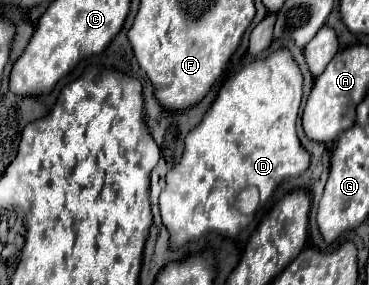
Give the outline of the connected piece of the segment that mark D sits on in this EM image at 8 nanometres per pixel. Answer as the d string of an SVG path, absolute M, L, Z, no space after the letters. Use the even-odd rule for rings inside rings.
M278 48L264 60L254 60L224 82L202 122L194 126L186 136L180 162L166 174L166 188L160 194L160 214L164 226L170 232L170 244L174 248L190 240L198 240L209 232L234 238L240 230L248 226L246 216L238 212L235 206L242 190L256 188L264 204L282 180L302 174L310 166L310 154L302 148L296 136L296 116L300 102L302 74L288 48Z

